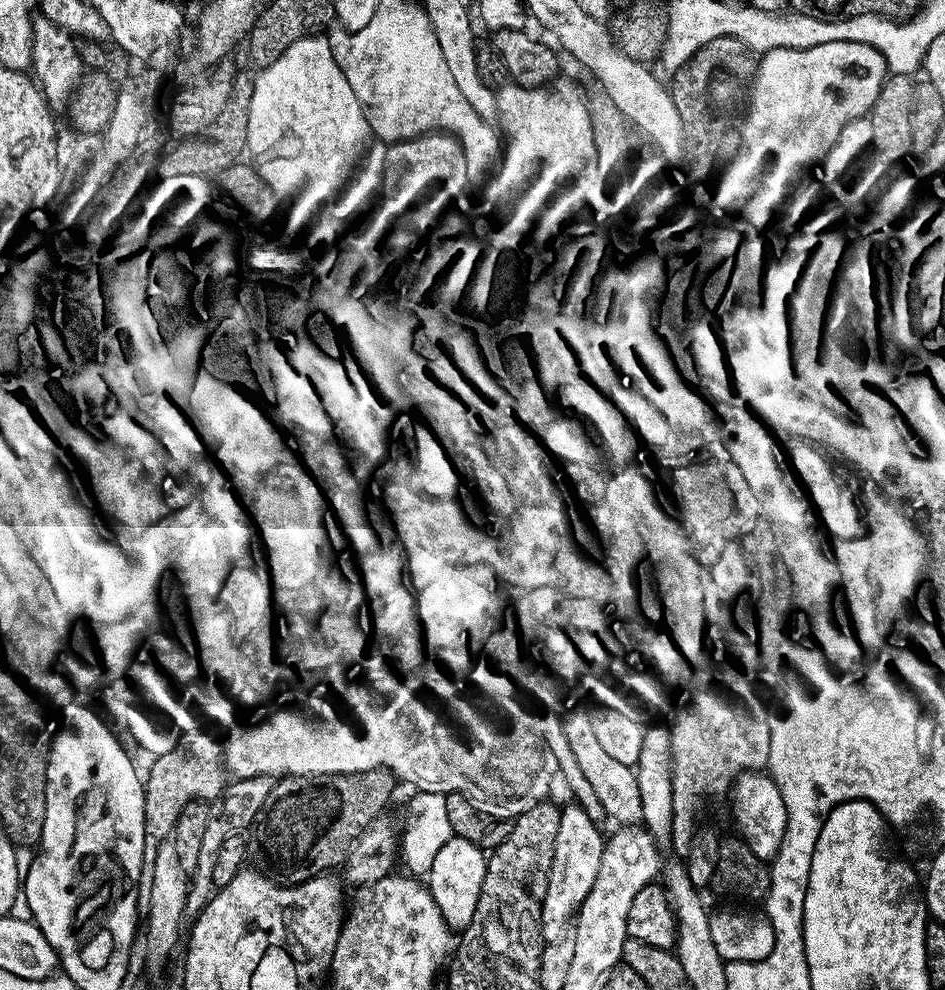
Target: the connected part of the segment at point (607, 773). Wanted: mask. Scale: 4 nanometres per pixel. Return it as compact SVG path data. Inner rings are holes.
M586 711L576 712L572 717L565 719L564 730L574 755L578 758L579 767L586 779L594 786L594 791L604 807L605 817L617 820L620 826L635 825L642 817L642 794L638 794L638 778L633 768L622 766L609 752L600 745L594 731L594 722Z

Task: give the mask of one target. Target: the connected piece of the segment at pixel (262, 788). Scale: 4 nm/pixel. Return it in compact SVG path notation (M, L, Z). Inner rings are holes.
M268 775L245 780L233 779L225 787L223 794L217 800L211 801L210 822L202 834L202 850L198 854L198 866L194 866L194 870L190 873L185 917L199 916L201 910L208 905L208 901L214 895L212 879L214 878L214 866L218 862L218 850L222 850L222 842L226 842L226 838L243 833L251 827L255 822L255 816L262 810L263 804L269 798L273 785L273 777Z

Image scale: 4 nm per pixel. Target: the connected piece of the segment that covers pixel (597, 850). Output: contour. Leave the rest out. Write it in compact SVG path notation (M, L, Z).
M572 802L560 813L560 825L554 842L554 858L550 866L548 884L540 900L540 939L544 942L565 936L573 923L580 904L590 892L602 861L605 837L600 837L597 821L587 817L580 805Z

